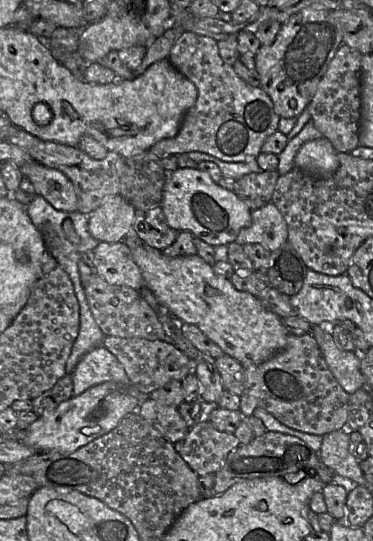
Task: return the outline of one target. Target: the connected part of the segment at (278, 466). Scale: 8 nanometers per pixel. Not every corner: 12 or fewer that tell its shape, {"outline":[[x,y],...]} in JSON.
{"outline":[[268,431],[232,450],[202,498],[244,479],[291,467],[333,482],[328,468],[298,437]]}

